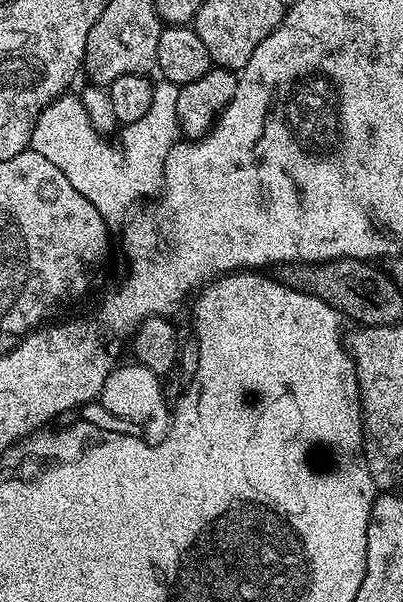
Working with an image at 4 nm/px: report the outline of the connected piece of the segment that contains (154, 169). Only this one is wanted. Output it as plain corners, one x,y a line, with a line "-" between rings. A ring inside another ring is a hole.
160,79
153,84
150,111
138,119
138,123
123,126
119,130
120,145
111,145
109,138
93,129
90,116
79,96
61,95
44,109
41,109
38,119
34,123
32,143
30,148
45,159
50,159
66,179
70,179
70,187
94,203
98,207
98,215
102,215
109,223
123,222
133,212
132,209
143,197
155,198
161,192
164,183
164,168
166,155
170,155
170,147
174,147
181,140
180,124
178,123
178,91
180,86

